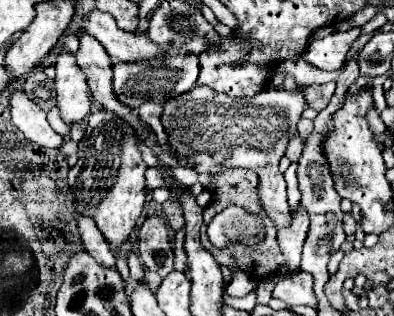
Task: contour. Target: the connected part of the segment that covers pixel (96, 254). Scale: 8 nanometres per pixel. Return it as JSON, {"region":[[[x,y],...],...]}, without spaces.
{"region":[[[74,215],[74,217],[78,221],[78,229],[80,229],[86,251],[98,263],[104,263],[104,267],[116,267],[116,253],[110,249],[104,235],[96,229],[96,223],[92,219],[88,219],[88,217],[82,217],[82,215]]]}

